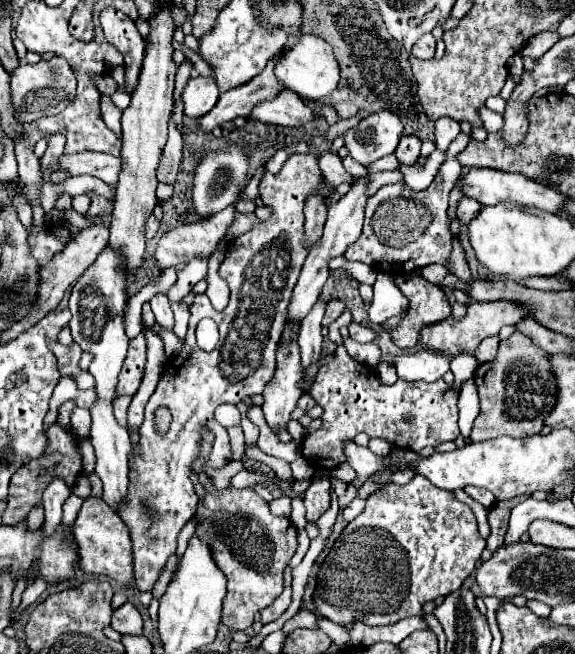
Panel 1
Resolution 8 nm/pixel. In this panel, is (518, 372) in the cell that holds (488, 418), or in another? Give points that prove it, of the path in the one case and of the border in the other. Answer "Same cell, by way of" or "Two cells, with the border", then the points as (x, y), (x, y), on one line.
Same cell, by way of (503, 365)

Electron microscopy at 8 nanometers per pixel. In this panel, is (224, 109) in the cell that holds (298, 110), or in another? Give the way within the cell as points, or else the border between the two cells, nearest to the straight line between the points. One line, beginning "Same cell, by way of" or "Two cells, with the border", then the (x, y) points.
Two cells, with the border (248, 119), (251, 115), (251, 110), (254, 110), (257, 104), (266, 102), (266, 99), (273, 99), (276, 93), (284, 90), (284, 88)

